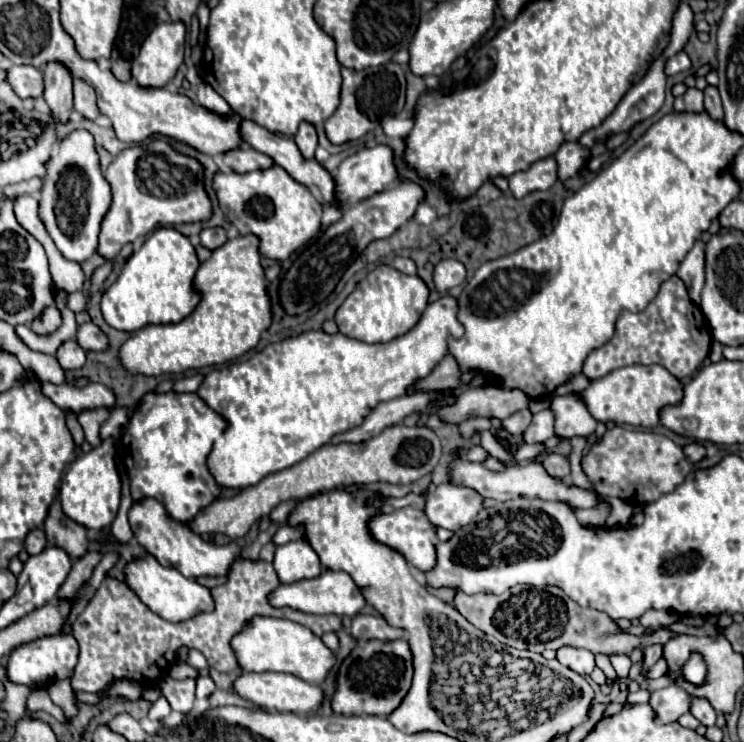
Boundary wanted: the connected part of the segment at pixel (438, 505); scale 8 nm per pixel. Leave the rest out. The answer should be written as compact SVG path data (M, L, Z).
M444 482L428 494L426 514L438 528L458 530L482 510L482 502L484 498L476 490Z

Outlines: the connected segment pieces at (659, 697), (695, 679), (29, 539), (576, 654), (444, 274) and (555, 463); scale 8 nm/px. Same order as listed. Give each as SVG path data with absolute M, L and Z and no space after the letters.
M670 684L668 688L652 692L648 704L656 712L656 720L660 724L670 724L690 710L690 696L684 688Z
M692 652L690 658L686 660L686 664L682 666L682 680L694 684L694 686L702 686L706 682L706 674L708 674L708 666L702 658L702 654Z
M32 530L28 536L26 536L26 552L28 554L40 554L44 548L48 546L48 540L46 540L46 534L44 530Z
M562 646L556 650L556 660L564 666L568 666L570 670L582 674L582 676L590 676L590 672L594 670L594 654L586 648L572 648L572 646Z
M440 260L434 268L434 288L446 292L448 288L458 286L466 278L466 268L458 260Z
M552 452L544 458L542 462L544 470L552 476L570 476L570 466L568 466L568 458L558 454L558 452Z

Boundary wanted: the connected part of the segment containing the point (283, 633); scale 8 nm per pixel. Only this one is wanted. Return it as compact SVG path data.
M256 616L252 626L236 634L230 644L244 672L286 672L310 684L322 684L336 662L336 654L322 642L322 638L290 620Z

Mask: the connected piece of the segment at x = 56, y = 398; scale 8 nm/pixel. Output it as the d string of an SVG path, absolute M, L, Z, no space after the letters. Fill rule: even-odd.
M42 384L42 392L62 410L74 410L76 414L96 408L116 408L116 394L104 384L88 384L88 388L72 388L68 384Z

